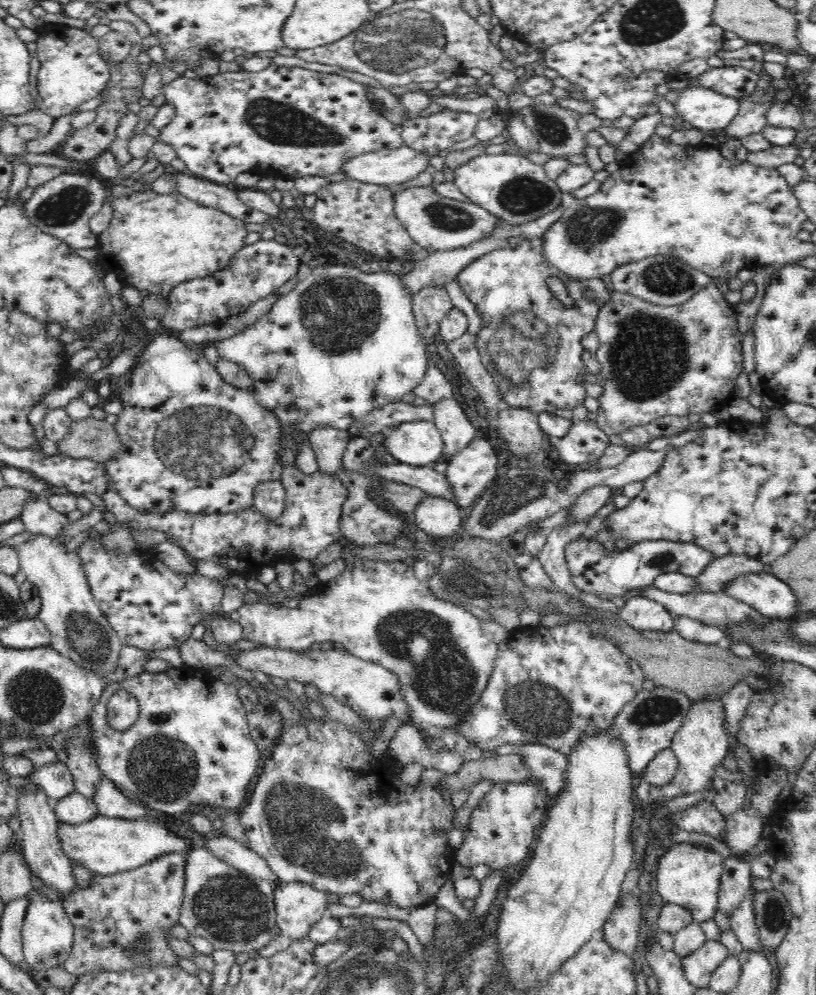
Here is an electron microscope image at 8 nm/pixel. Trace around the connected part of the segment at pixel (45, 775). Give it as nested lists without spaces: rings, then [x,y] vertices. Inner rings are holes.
[[[60,761],[50,762],[35,770],[29,781],[38,784],[43,792],[54,800],[75,792],[72,774],[69,772],[67,764]]]

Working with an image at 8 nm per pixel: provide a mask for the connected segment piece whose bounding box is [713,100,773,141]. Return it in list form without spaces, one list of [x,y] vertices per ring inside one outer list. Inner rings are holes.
[[[744,100],[739,104],[738,114],[734,120],[718,132],[714,132],[721,141],[731,138],[744,138],[749,134],[761,133],[762,129],[768,125],[766,112],[770,110],[773,102],[759,104],[750,100]]]

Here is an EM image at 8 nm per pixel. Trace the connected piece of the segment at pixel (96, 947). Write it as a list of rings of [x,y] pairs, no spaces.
[[[168,853],[126,872],[98,874],[88,886],[78,889],[62,900],[75,935],[68,960],[62,965],[66,972],[77,977],[100,970],[134,970],[136,966],[176,966],[179,956],[170,947],[170,929],[179,924],[184,900],[186,856],[184,853]]]

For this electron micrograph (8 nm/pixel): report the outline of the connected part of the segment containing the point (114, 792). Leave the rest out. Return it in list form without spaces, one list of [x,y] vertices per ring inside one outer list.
[[[101,777],[101,784],[97,785],[94,802],[100,815],[108,818],[126,818],[128,820],[140,820],[148,818],[153,813],[147,806],[128,798],[124,793],[118,791],[110,779]]]

